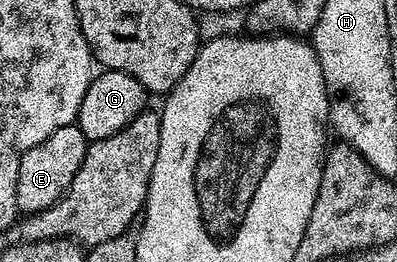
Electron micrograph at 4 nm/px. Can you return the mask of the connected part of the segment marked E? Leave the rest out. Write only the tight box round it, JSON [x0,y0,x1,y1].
[17,124,88,215]

